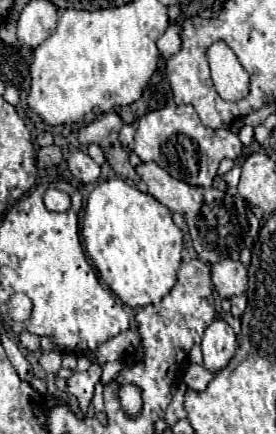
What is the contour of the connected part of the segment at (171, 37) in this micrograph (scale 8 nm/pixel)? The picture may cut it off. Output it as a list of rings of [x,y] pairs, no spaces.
[[[171,25],[165,35],[157,41],[157,49],[159,49],[159,55],[167,61],[171,55],[175,55],[181,47],[181,39],[179,39],[179,31],[181,27],[179,25]]]

